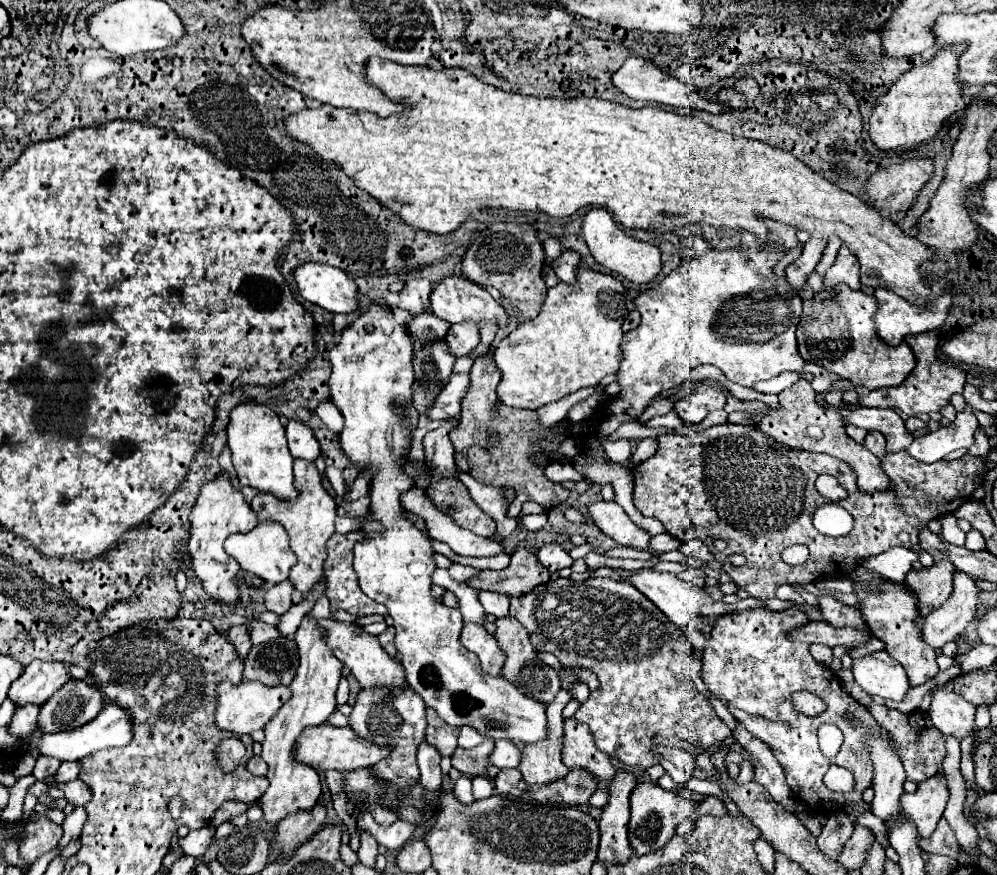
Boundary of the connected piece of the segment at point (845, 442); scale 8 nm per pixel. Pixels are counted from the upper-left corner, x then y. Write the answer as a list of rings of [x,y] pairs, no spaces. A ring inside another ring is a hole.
[[[798,380],[796,384],[792,384],[790,388],[780,392],[780,404],[782,404],[782,410],[770,410],[766,416],[752,414],[752,418],[756,422],[760,422],[756,428],[770,434],[774,440],[778,440],[780,444],[784,444],[788,448],[806,450],[806,452],[824,452],[824,454],[830,454],[830,456],[844,460],[846,464],[850,464],[854,468],[854,472],[858,476],[858,488],[868,492],[868,494],[888,492],[888,488],[892,486],[892,480],[882,470],[880,458],[872,456],[872,452],[868,452],[862,444],[856,444],[846,434],[842,416],[838,412],[826,410],[824,406],[820,406],[816,402],[816,392],[812,390],[810,382]]]

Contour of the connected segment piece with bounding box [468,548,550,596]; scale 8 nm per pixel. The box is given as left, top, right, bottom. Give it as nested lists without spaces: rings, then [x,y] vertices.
[[[518,548],[506,570],[500,572],[482,570],[480,576],[468,580],[468,586],[500,592],[504,596],[524,596],[532,592],[536,586],[546,584],[548,578],[550,572],[544,572],[544,568],[540,568],[534,552],[526,548]]]

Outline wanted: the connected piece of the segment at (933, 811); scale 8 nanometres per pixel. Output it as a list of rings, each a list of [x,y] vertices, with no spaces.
[[[936,774],[930,780],[922,782],[914,794],[904,794],[900,798],[904,808],[900,816],[910,818],[916,824],[922,838],[930,838],[936,830],[938,820],[942,818],[950,796],[946,778],[946,774]]]

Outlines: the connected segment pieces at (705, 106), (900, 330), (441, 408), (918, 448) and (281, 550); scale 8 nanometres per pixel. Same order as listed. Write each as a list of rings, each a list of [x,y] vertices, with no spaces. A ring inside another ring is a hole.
[[[628,56],[624,60],[622,68],[612,74],[612,82],[622,94],[626,94],[632,100],[658,102],[658,104],[668,104],[668,106],[674,106],[674,108],[692,108],[692,110],[704,110],[704,112],[710,112],[710,114],[722,114],[720,104],[698,96],[698,92],[692,92],[684,82],[680,82],[678,78],[674,78],[670,74],[664,74],[660,68],[656,68],[652,62],[648,62],[640,56]]]
[[[882,287],[875,289],[874,298],[876,298],[876,302],[878,302],[878,310],[876,310],[876,314],[874,314],[876,334],[880,336],[880,340],[884,340],[886,344],[892,344],[892,346],[904,342],[906,336],[938,330],[938,328],[944,324],[944,320],[946,320],[946,316],[948,316],[948,308],[950,308],[950,304],[952,304],[950,294],[944,294],[944,296],[940,296],[940,298],[936,300],[936,304],[934,304],[930,310],[920,312],[920,310],[916,310],[912,304],[908,304],[908,302],[904,302],[900,296],[896,296],[891,290]]]
[[[452,374],[446,388],[428,408],[428,420],[444,420],[460,412],[460,396],[464,396],[464,388],[468,388],[468,374]]]
[[[966,406],[966,410],[956,416],[952,426],[948,428],[942,426],[934,432],[914,438],[914,442],[906,448],[906,452],[918,462],[938,462],[952,450],[970,448],[974,444],[976,428],[978,428],[978,420],[974,416],[974,410],[972,406]]]
[[[264,522],[250,530],[248,534],[236,534],[230,536],[224,544],[226,552],[240,564],[240,568],[256,578],[260,578],[264,584],[280,584],[288,578],[290,568],[296,564],[296,556],[288,548],[288,536],[284,536],[284,528],[276,522]]]

